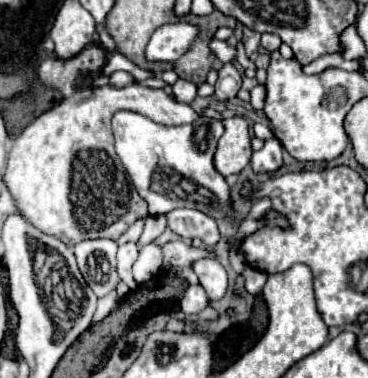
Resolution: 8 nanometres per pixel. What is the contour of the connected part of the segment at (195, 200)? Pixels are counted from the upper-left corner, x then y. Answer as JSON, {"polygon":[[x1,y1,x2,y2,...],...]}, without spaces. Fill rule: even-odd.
{"polygon":[[118,111,112,117,112,131,116,139,116,153,130,175,130,181,138,195,148,201,150,215,164,215,172,209,178,207,190,207,190,209,200,209,202,213,220,219,226,215,232,215,230,209,230,187,226,185,226,179,214,171,214,151,216,143,224,133,224,123,220,119,208,119,200,115,194,123,188,125,176,125,176,127,166,127,158,125,146,117,140,117,138,113,128,113,128,111]]}

